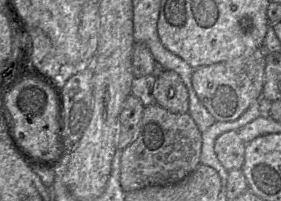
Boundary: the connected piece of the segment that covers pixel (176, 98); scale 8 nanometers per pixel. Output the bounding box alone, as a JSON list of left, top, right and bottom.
[157,69,189,112]

